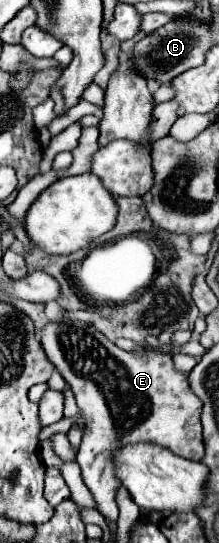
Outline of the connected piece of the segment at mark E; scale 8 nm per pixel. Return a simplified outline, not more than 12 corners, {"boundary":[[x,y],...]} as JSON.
{"boundary":[[79,321],[41,343],[85,421],[77,463],[117,521],[113,451],[201,461],[201,399],[171,355]]}

